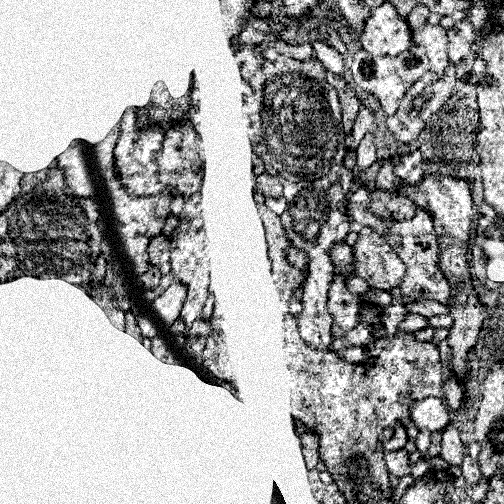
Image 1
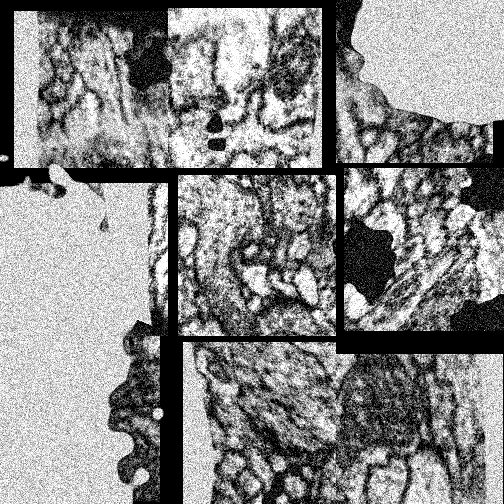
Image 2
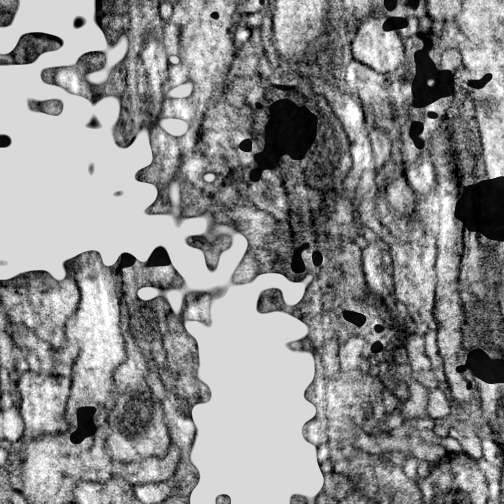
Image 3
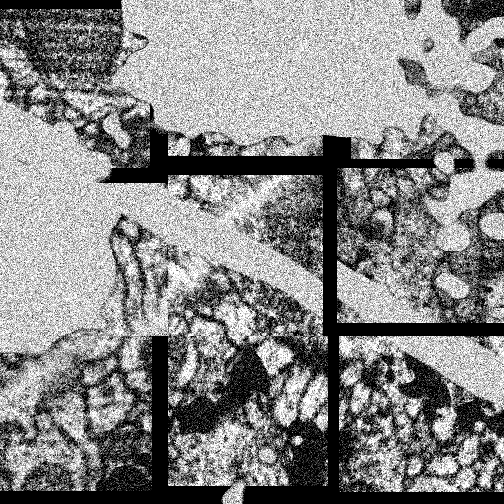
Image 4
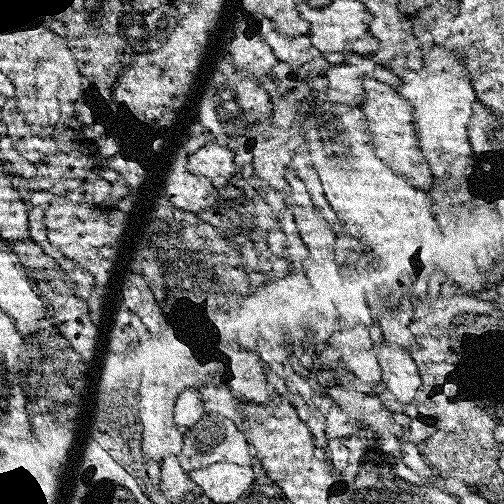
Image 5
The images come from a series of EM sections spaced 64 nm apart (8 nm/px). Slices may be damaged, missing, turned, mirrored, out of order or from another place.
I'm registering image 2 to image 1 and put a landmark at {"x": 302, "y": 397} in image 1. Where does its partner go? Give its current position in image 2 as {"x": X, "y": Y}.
{"x": 193, "y": 199}

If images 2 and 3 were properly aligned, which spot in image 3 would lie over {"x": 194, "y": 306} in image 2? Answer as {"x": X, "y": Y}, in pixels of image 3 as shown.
{"x": 336, "y": 499}

